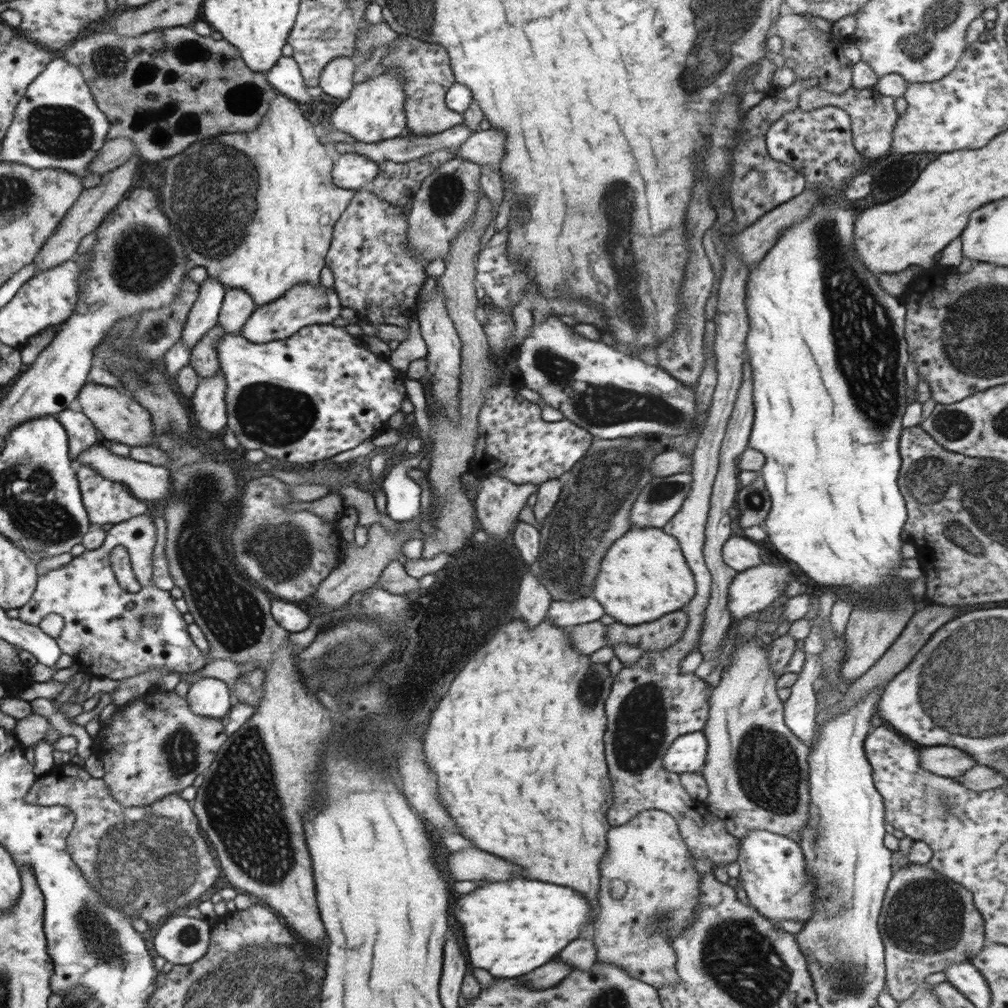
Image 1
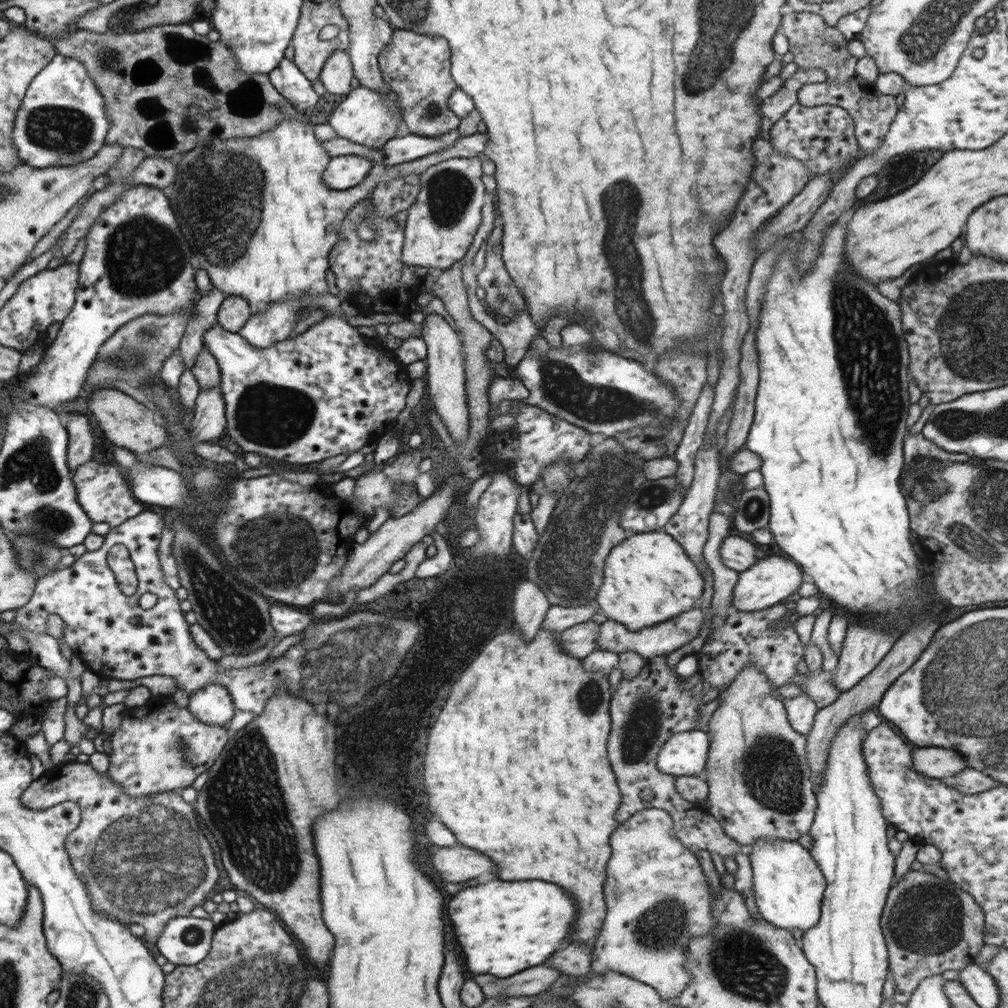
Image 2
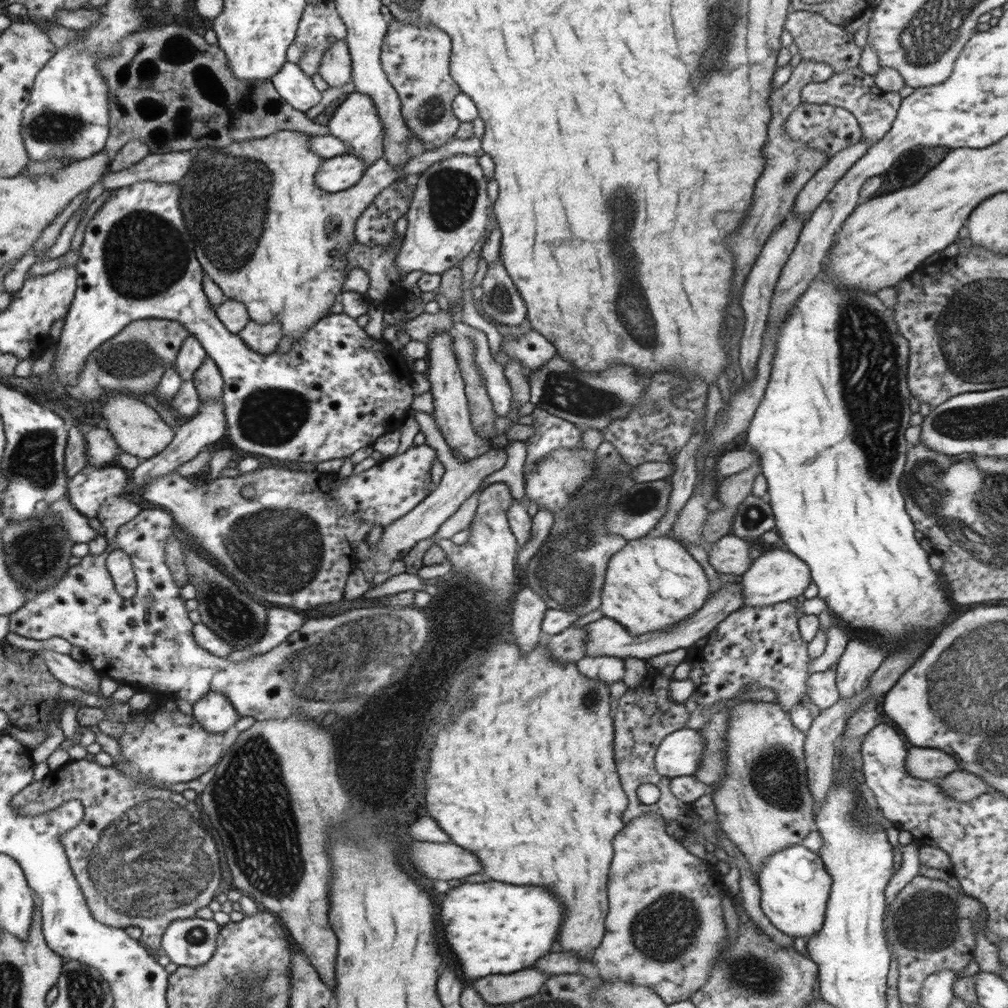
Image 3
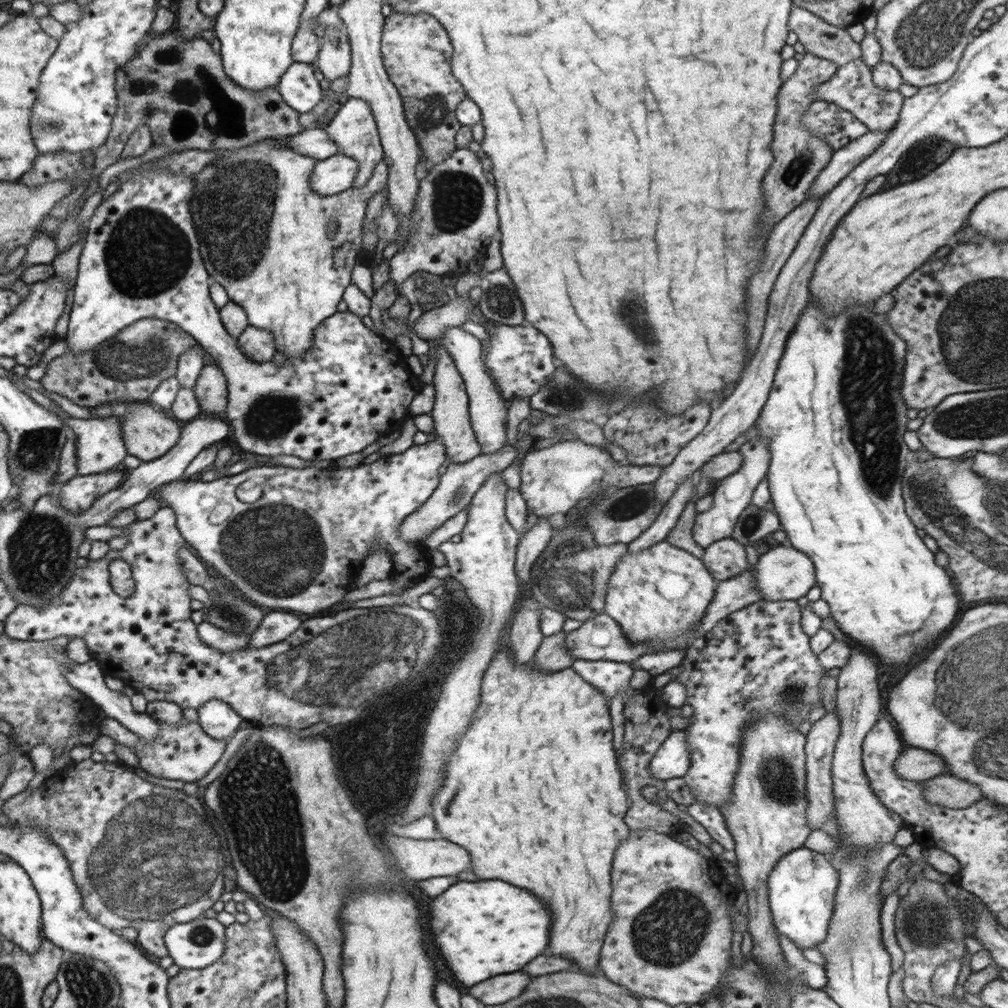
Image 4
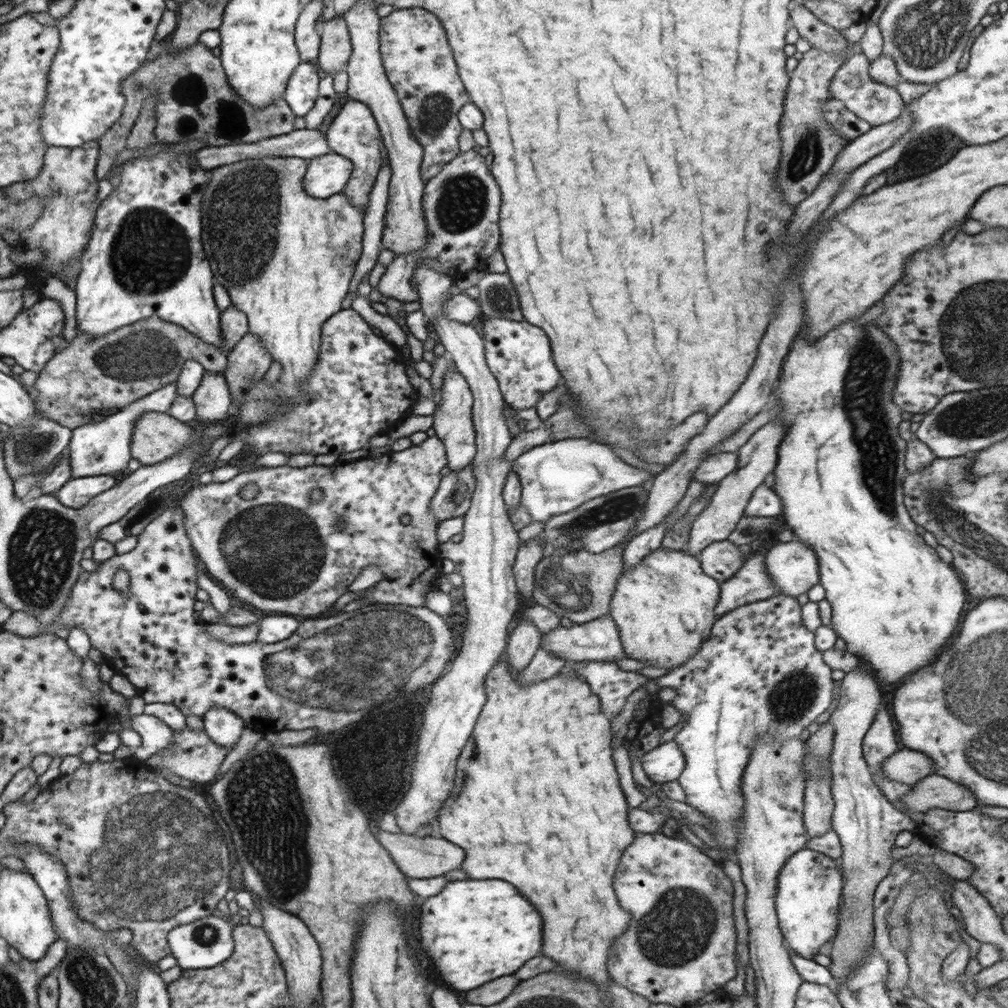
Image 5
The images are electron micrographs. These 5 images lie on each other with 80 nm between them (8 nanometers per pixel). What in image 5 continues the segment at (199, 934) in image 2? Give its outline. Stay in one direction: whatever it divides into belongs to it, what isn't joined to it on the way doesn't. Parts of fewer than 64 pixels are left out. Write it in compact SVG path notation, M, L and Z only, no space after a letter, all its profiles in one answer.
M208 915L191 924L174 928L169 935L172 955L183 972L206 970L226 962L234 954L234 925L222 917Z

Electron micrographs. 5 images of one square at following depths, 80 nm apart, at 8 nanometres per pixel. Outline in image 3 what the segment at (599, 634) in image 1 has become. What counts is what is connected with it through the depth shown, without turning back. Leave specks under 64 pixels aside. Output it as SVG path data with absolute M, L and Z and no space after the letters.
M568 627L565 631L547 636L547 649L553 661L559 663L577 662L585 657L587 628Z

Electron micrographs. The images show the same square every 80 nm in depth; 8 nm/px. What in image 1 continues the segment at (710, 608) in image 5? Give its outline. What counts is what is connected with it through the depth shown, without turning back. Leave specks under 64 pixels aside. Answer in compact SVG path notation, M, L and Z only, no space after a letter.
M631 527L610 545L599 571L593 597L602 604L605 614L626 626L680 611L695 597L696 581L677 538L656 527Z

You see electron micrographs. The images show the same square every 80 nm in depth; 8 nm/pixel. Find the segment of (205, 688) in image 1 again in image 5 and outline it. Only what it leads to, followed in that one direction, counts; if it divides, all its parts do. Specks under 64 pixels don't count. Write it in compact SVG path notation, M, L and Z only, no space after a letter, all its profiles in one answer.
M222 707L209 708L201 718L204 722L203 731L220 746L231 750L238 742L245 723L237 714Z

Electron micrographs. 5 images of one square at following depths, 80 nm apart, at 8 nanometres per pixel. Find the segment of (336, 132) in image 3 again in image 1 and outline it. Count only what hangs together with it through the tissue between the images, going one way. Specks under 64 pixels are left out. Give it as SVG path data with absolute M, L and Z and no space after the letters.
M390 71L355 84L350 97L344 99L332 113L331 123L336 130L346 132L362 143L375 143L399 137L407 126L404 112L406 94L402 86L403 82Z

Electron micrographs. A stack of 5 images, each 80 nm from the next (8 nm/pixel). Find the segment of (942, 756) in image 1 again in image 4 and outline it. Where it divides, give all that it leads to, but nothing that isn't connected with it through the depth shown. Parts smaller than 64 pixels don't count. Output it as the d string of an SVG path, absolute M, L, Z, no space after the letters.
M921 748L906 749L893 763L895 771L906 780L922 782L948 772L942 756Z

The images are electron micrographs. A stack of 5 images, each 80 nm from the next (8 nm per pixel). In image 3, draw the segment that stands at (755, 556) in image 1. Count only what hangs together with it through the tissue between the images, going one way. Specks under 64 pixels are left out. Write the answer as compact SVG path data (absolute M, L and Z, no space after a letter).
M734 534L724 535L710 547L709 563L718 574L741 576L753 564L750 557L752 543Z

